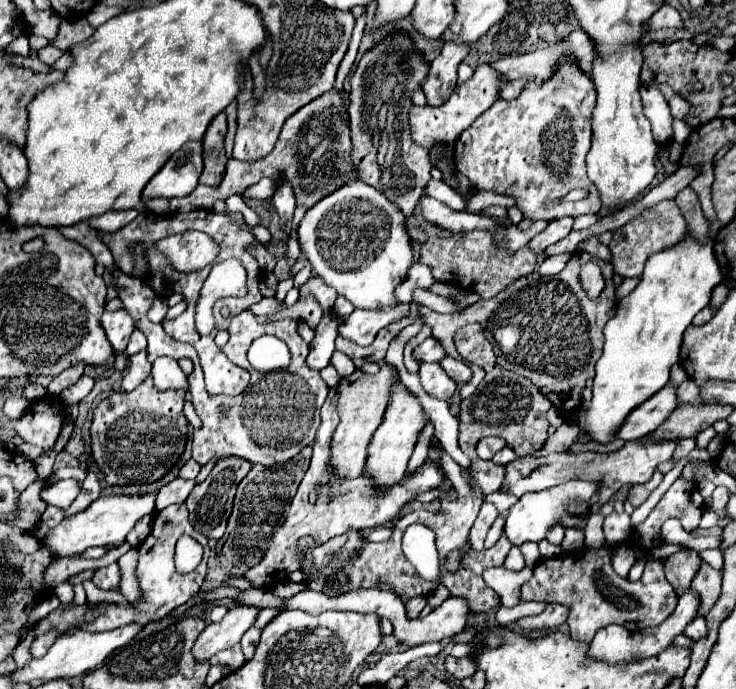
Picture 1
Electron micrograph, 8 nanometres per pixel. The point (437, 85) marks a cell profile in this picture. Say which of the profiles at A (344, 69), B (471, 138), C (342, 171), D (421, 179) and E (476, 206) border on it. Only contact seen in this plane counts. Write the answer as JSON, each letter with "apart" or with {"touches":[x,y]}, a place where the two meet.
{"A":"apart","B":"apart","C":"apart","D":{"touches":[425,76]},"E":"apart"}

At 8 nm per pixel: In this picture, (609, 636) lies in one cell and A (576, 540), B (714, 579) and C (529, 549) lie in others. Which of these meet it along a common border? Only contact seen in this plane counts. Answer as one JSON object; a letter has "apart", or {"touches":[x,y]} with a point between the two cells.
{"A":"apart","B":{"touches":[697,595]},"C":"apart"}

